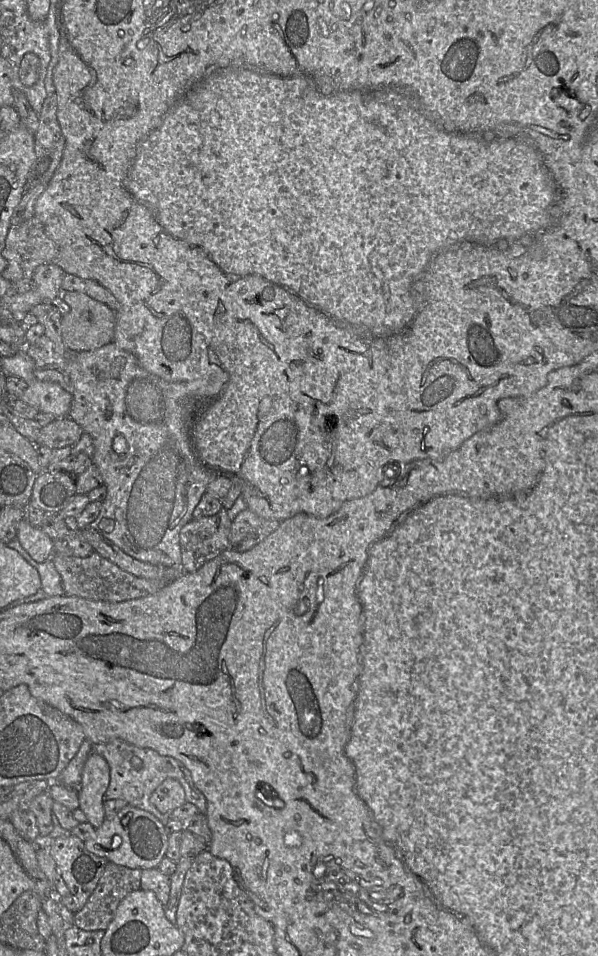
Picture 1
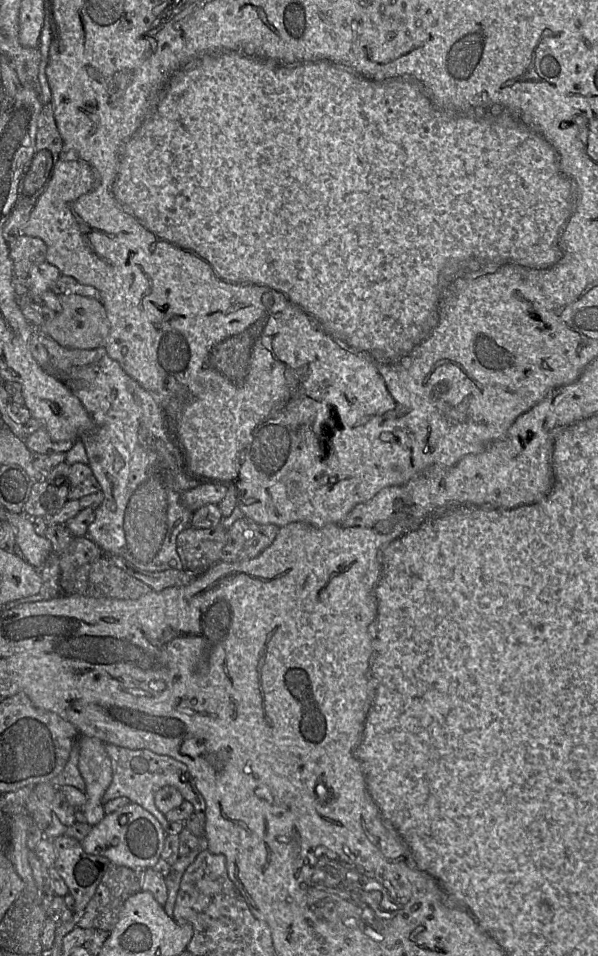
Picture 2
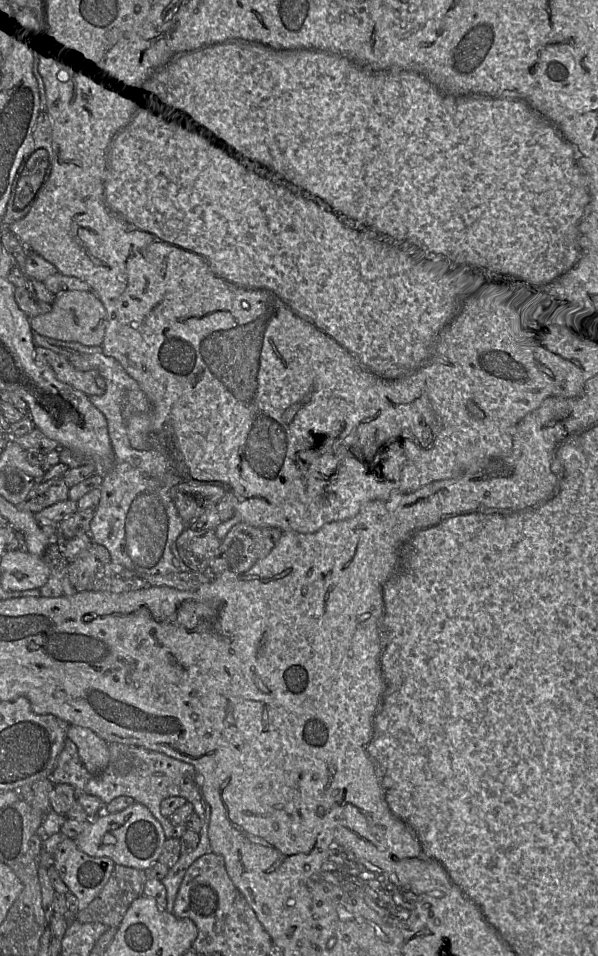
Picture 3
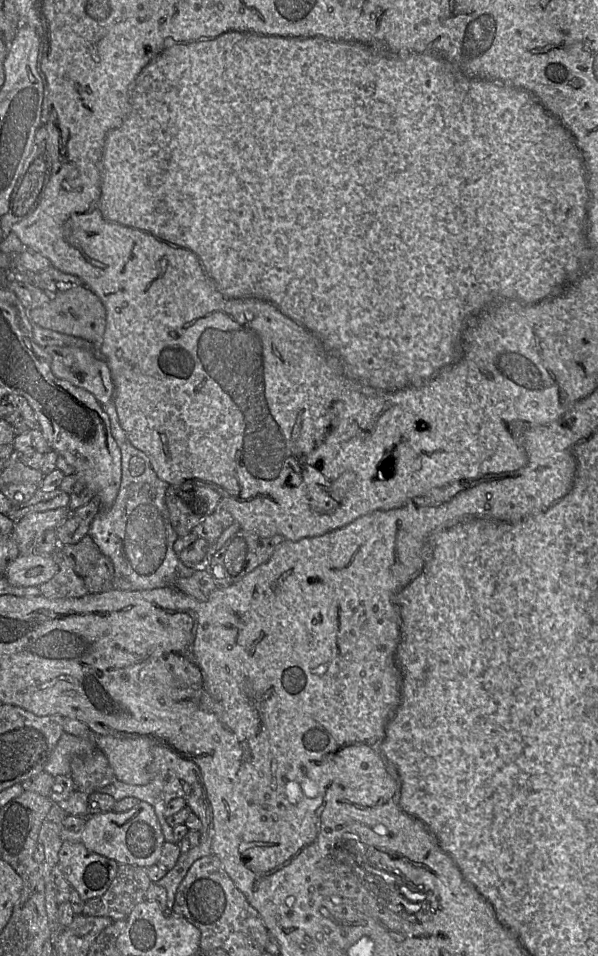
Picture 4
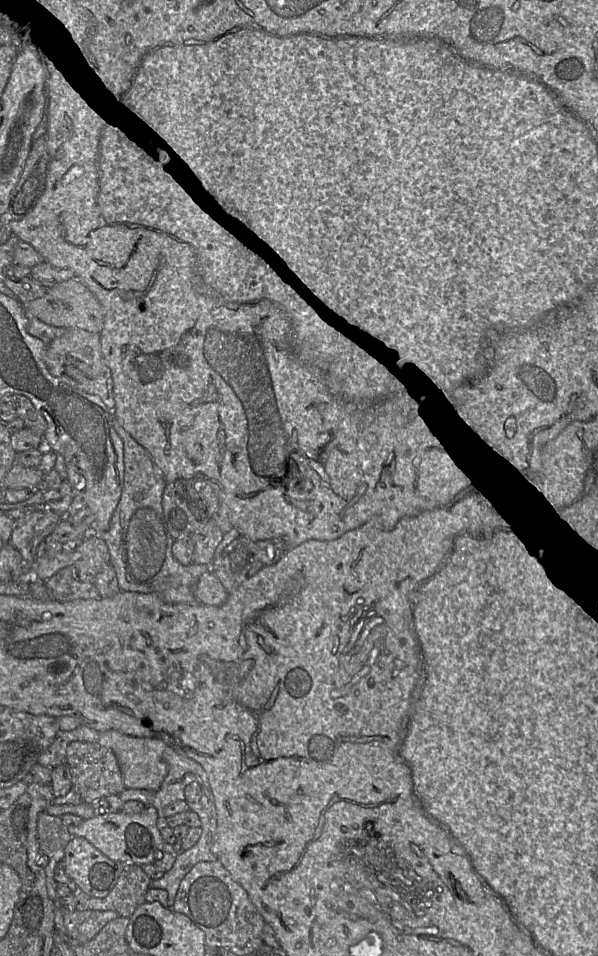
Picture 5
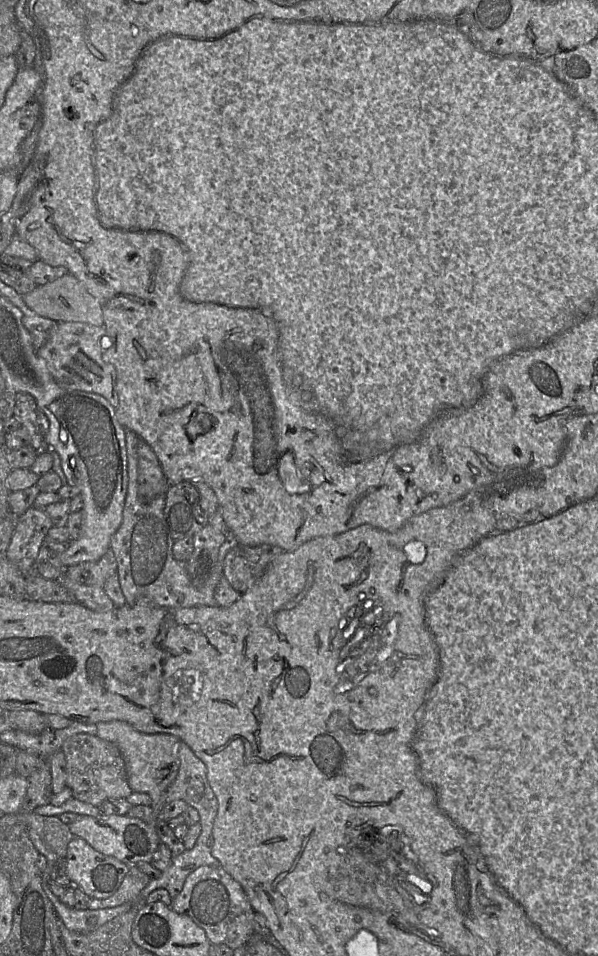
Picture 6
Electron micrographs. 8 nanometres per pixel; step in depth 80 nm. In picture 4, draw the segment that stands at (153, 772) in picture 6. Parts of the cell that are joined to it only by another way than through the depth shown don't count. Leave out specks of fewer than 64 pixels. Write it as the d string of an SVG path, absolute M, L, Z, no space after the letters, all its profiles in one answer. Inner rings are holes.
M100 735L95 737L95 744L106 755L118 780L132 785L145 785L150 781L151 739Z

